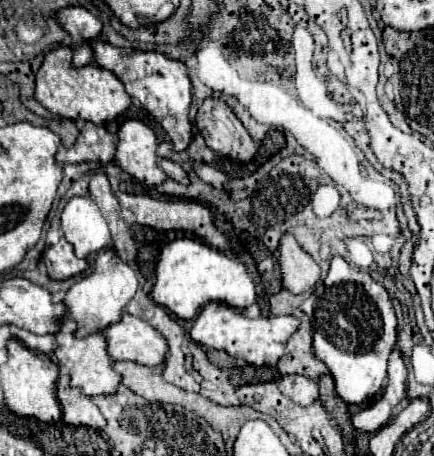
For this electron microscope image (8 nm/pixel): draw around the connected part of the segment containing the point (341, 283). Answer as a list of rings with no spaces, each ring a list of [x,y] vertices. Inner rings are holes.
[[[335,256],[331,260],[327,278],[315,286],[313,294],[305,298],[299,308],[313,322],[313,350],[315,356],[327,364],[335,380],[337,394],[347,404],[363,404],[375,398],[383,388],[383,382],[387,378],[387,360],[397,344],[397,318],[387,290],[381,284],[377,284],[367,272],[355,270],[341,256]]]

